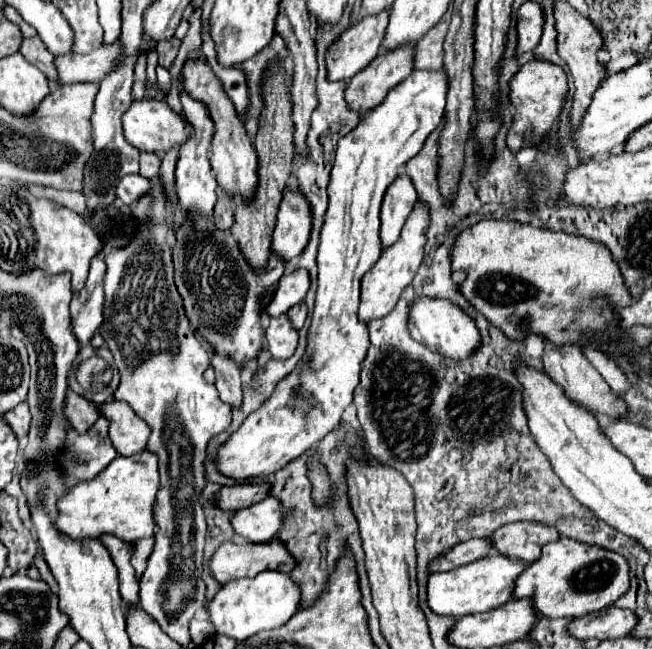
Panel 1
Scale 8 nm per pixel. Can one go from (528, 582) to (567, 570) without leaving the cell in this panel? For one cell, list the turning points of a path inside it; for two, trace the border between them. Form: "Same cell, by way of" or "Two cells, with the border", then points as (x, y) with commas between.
Same cell, by way of (531, 570), (560, 563)

